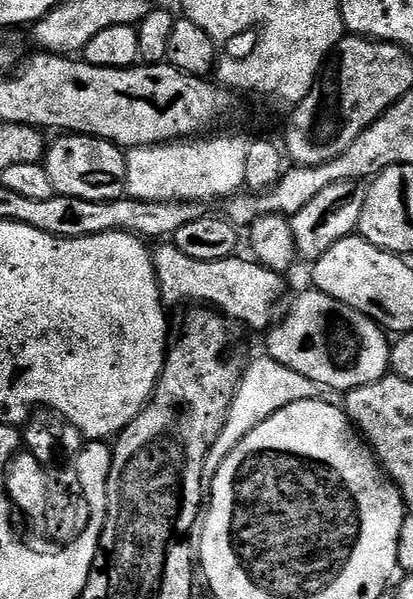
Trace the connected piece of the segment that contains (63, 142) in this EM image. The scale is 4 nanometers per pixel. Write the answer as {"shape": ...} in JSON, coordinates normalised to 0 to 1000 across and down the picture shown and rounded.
{"shape":[[[148,224],[114,240],[102,267],[138,326],[199,329],[199,336],[266,336],[305,326],[305,259],[278,239],[225,225]]]}

